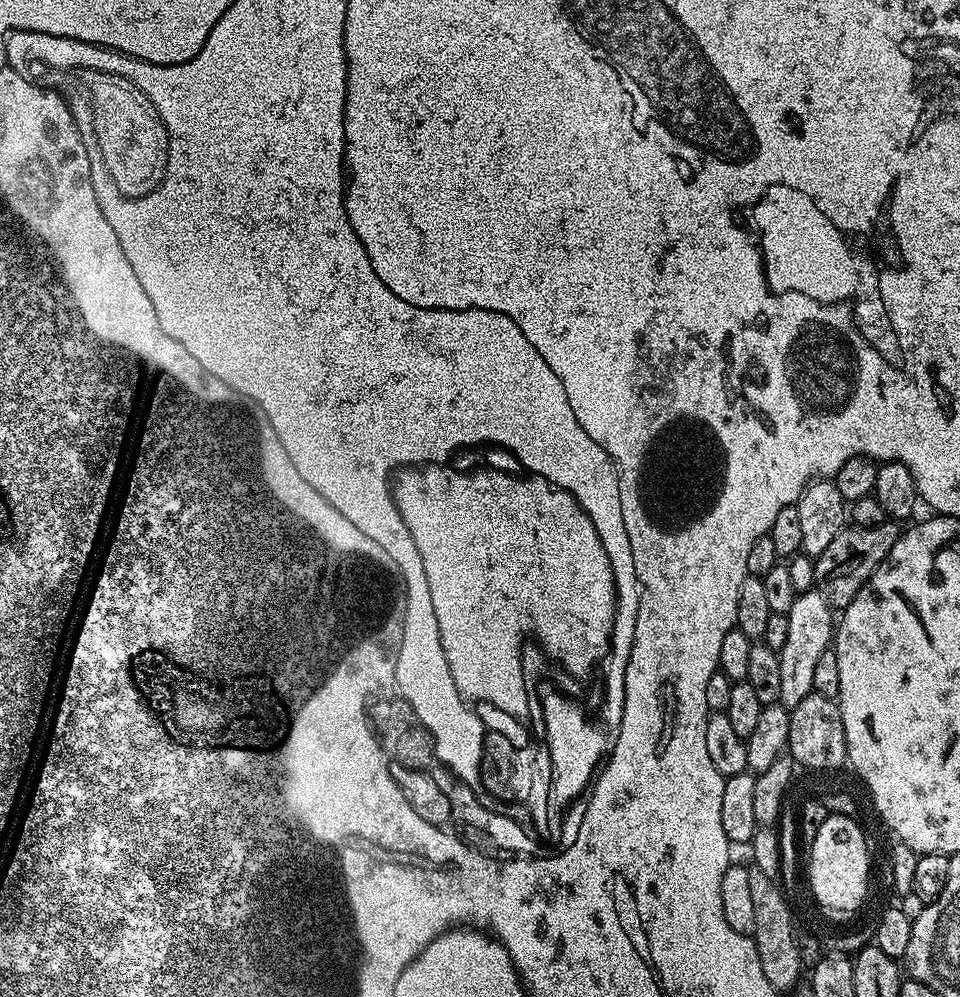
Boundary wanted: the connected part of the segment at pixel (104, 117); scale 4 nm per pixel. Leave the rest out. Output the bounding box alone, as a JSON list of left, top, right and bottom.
[42,70,168,198]

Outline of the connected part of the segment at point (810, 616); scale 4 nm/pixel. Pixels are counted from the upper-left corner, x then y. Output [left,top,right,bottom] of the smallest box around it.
[779,590,834,709]

